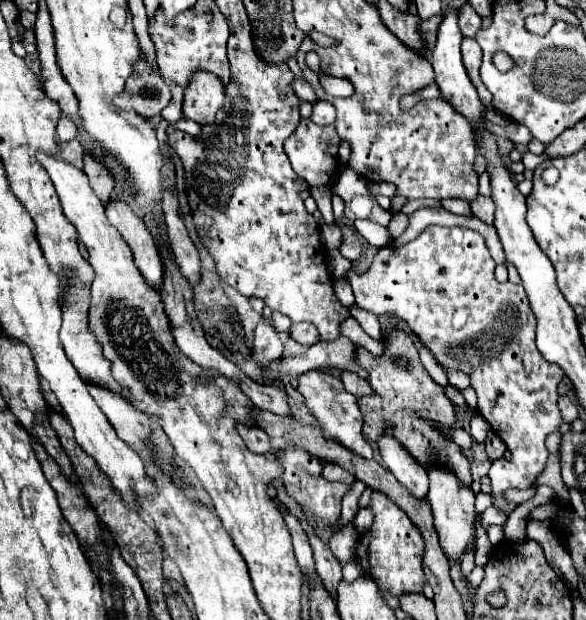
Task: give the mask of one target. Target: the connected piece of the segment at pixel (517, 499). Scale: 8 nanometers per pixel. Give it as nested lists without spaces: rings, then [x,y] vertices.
[[[529,488],[526,490],[512,489],[512,490],[508,490],[506,492],[505,496],[511,502],[514,502],[517,505],[519,505],[522,502],[525,502],[525,501],[533,498],[535,496],[535,493],[536,493],[535,488]]]

